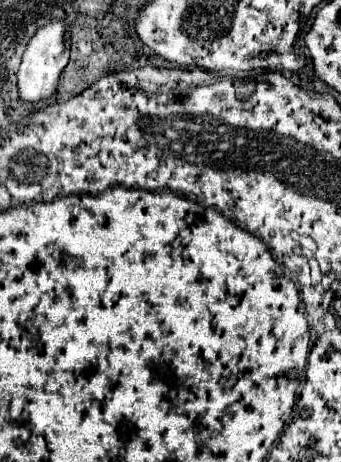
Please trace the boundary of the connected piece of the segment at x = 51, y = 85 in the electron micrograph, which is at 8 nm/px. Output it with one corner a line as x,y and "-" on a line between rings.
53,20
47,26
39,28
35,36
29,40
27,50
23,54
21,68
17,72
17,88
21,102
39,102
51,98
57,92
59,74
69,62
69,34
63,20

